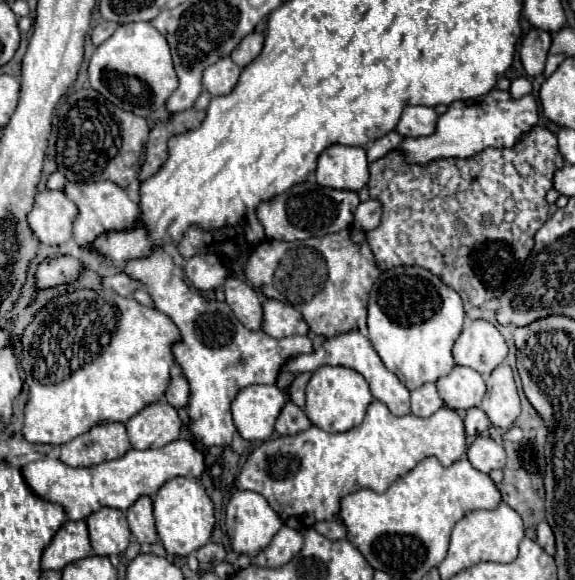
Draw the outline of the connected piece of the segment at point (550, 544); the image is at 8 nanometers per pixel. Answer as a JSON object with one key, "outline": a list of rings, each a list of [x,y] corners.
{"outline":[[[541,521],[541,523],[537,525],[537,543],[539,543],[549,555],[555,553],[555,539],[553,539],[553,531],[551,531],[551,527],[547,525],[547,521]]]}

